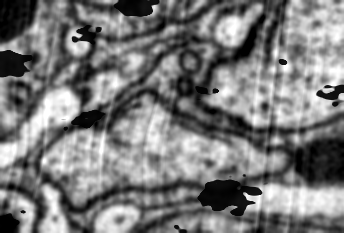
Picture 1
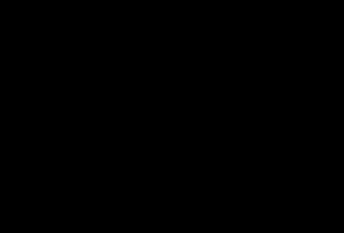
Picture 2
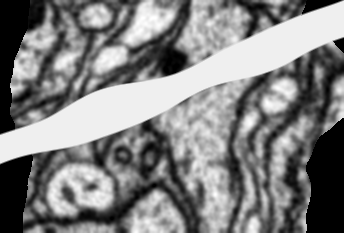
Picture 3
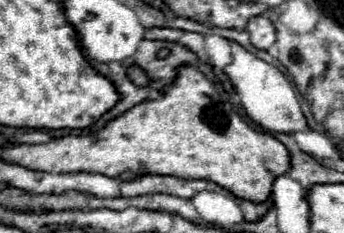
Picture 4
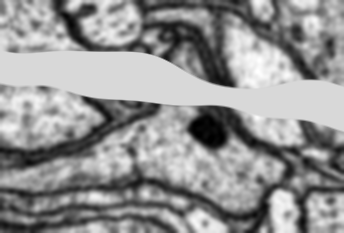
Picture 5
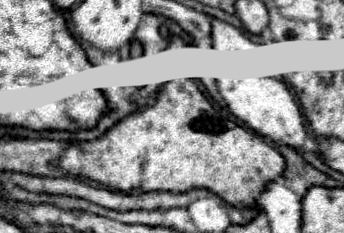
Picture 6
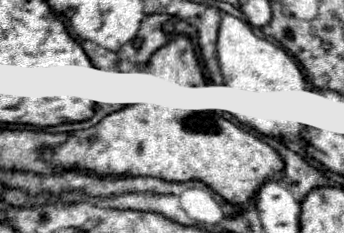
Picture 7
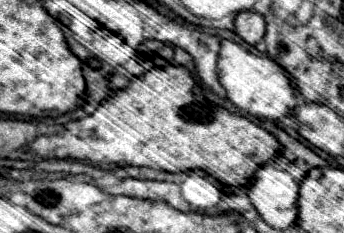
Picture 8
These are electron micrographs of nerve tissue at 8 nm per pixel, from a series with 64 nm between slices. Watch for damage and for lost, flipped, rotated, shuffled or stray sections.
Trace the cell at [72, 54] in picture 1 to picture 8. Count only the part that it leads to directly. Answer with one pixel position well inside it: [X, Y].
[251, 27]

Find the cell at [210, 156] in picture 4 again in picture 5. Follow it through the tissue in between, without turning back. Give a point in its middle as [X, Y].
[182, 139]

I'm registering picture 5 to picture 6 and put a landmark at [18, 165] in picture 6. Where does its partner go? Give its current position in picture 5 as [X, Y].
[14, 184]

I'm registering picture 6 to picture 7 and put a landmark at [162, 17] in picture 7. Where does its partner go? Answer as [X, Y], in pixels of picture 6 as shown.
[160, 18]

